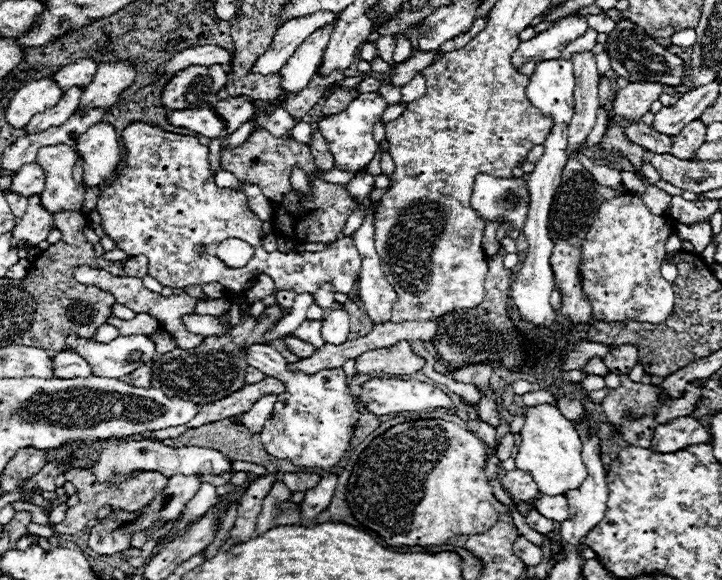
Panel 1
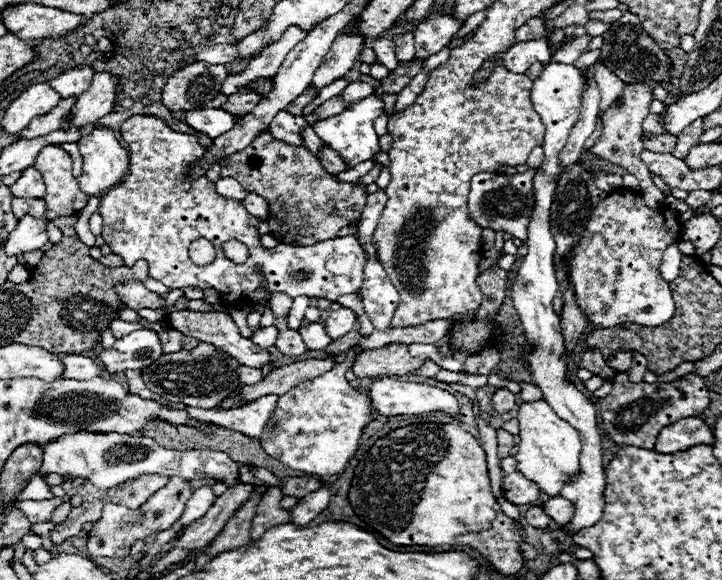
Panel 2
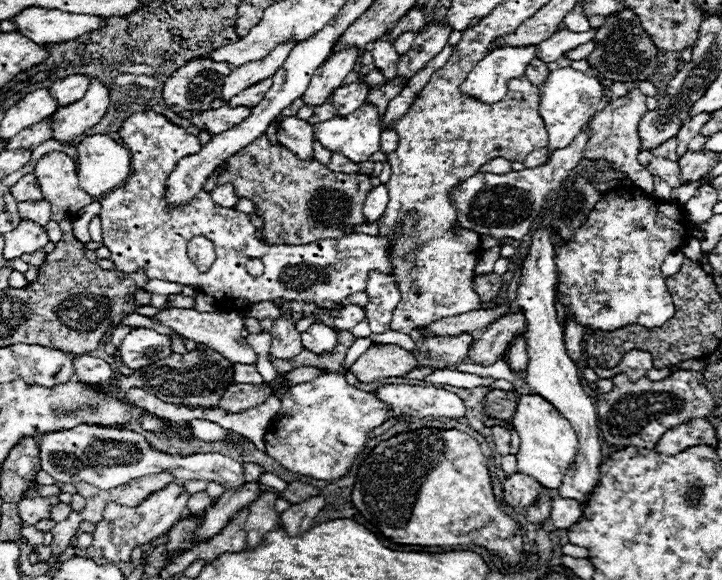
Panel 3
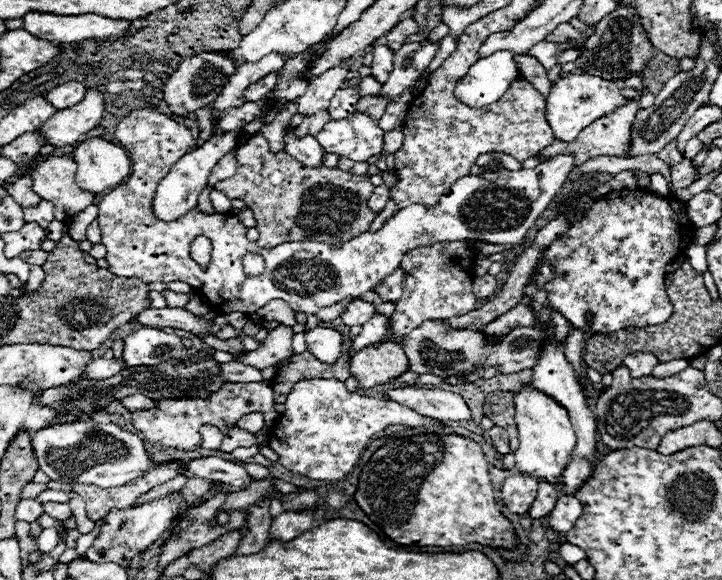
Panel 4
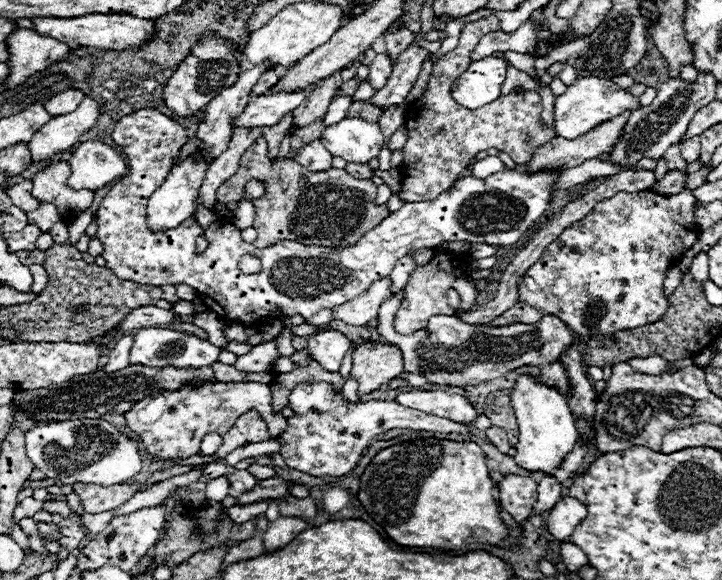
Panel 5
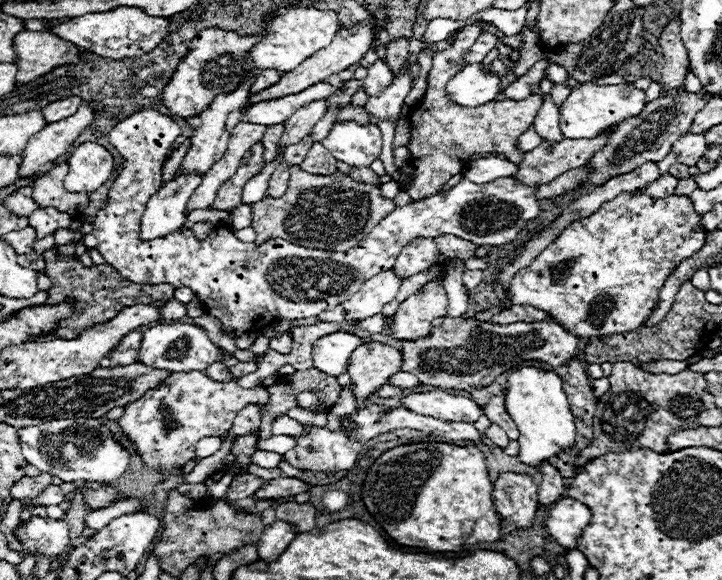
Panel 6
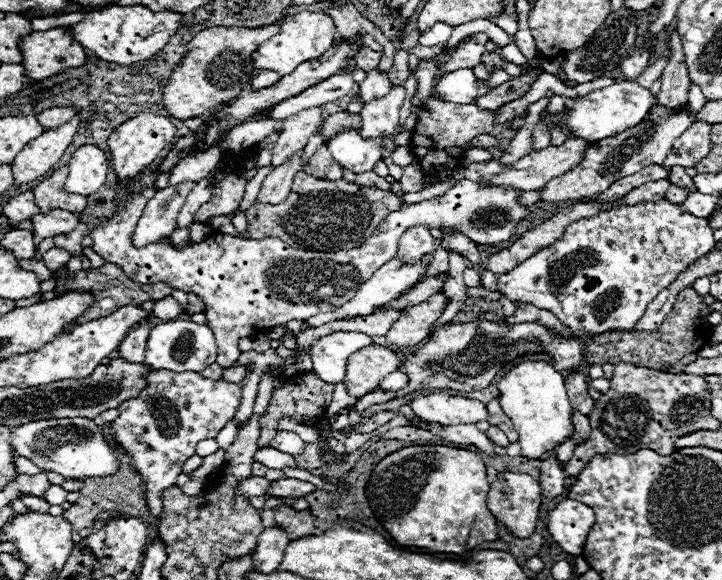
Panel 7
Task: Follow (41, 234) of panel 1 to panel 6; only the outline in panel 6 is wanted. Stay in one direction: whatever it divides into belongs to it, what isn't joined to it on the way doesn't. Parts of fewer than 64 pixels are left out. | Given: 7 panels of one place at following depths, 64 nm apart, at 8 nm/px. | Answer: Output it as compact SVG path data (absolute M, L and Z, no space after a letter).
M28 226L24 230L8 232L2 238L16 250L16 254L28 254L28 252L32 252L32 242L36 240L36 230L32 226Z

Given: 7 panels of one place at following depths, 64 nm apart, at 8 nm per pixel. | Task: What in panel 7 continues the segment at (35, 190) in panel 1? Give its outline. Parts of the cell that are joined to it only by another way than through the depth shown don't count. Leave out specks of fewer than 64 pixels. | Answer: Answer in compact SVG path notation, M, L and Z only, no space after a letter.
M32 190L14 196L6 206L2 206L4 216L8 216L14 224L22 222L22 220L30 220L34 214L38 214L38 206L34 204L34 196Z

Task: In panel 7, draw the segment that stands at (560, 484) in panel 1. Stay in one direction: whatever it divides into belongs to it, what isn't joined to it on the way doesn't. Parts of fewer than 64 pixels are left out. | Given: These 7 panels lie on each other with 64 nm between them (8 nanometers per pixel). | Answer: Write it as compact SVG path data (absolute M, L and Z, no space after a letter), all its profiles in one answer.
M522 362L512 368L498 384L502 410L514 422L516 432L520 432L518 444L522 446L522 456L528 460L540 460L544 454L552 452L564 440L574 434L572 412L564 386L564 378L548 362Z

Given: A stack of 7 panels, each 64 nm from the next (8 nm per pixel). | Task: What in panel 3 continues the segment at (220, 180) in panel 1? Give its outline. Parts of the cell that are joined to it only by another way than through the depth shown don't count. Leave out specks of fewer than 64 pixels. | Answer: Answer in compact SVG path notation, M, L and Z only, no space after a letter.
M224 184L224 186L216 186L216 188L212 190L212 200L214 200L218 206L230 208L230 206L234 206L240 198L234 194L232 184Z

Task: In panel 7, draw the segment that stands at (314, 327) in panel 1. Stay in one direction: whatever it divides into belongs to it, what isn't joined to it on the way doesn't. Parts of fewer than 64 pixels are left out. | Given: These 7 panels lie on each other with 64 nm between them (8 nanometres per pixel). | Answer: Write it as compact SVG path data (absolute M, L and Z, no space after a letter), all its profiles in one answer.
M334 332L312 346L314 372L324 380L338 384L344 380L348 358L364 346L370 346L372 338L362 332Z

